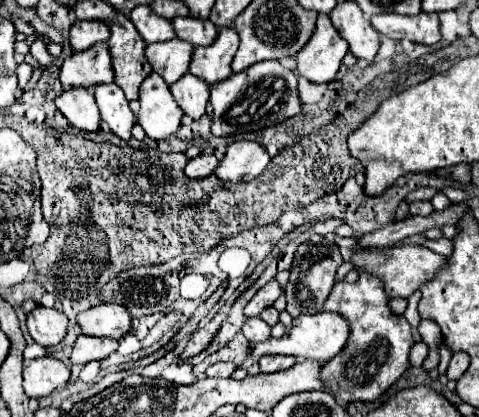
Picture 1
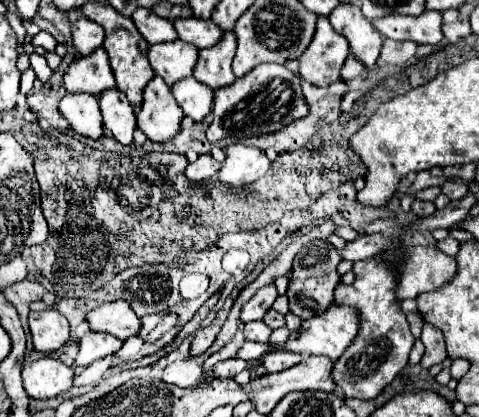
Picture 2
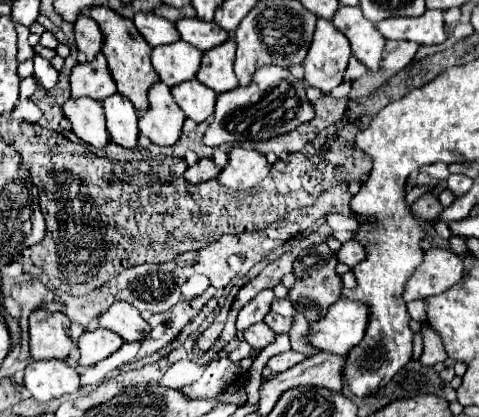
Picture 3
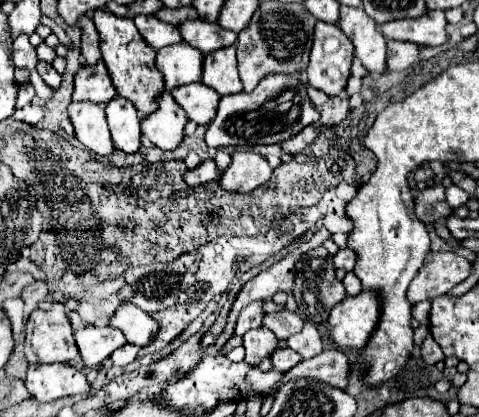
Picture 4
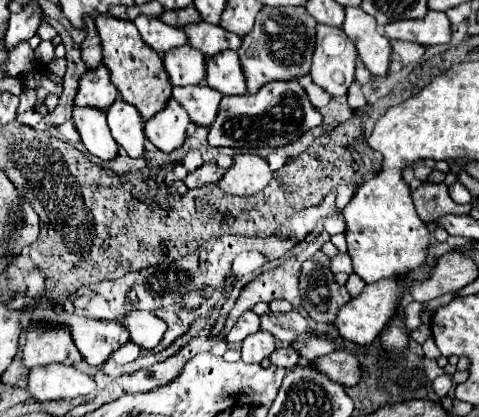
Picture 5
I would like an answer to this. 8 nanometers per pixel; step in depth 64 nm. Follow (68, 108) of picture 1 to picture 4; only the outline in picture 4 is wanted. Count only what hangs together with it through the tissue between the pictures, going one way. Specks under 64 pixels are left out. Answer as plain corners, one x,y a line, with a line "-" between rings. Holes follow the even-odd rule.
70,102
68,106
70,120
76,128
76,138
92,152
106,156
114,150
104,108
92,102

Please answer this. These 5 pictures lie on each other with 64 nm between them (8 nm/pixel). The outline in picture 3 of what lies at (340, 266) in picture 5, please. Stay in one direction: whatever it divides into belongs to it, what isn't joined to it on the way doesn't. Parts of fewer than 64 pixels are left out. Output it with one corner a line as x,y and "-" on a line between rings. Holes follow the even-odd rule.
348,240
348,242
342,244
342,248
340,248
340,252
338,252
336,256
338,256
340,262
348,264
350,268
354,268
358,262
364,260
364,256
366,256
366,248
364,248
358,240

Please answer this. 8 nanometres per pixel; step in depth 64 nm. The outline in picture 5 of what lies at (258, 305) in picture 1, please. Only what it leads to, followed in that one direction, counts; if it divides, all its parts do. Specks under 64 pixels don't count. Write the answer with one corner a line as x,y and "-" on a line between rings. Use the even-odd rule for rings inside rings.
248,310
240,316
232,332
226,336
226,342
242,342
248,334
254,334
256,330
260,330
260,316
254,310

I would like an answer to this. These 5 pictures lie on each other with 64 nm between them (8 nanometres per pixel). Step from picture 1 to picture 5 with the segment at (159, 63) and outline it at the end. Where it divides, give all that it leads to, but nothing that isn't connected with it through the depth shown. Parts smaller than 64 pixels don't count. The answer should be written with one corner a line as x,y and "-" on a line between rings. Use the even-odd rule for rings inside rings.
192,46
172,48
162,56
162,64
170,76
172,86
190,86
200,84
206,76
204,54
196,52

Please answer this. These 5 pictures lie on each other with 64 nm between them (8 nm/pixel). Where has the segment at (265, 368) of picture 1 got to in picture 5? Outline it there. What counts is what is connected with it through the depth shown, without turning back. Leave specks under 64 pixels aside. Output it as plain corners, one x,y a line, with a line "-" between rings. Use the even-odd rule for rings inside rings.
280,344
272,354
270,354
270,362
274,366
280,366
280,368
286,368
286,370
292,370
300,360
300,354
290,348
288,344

